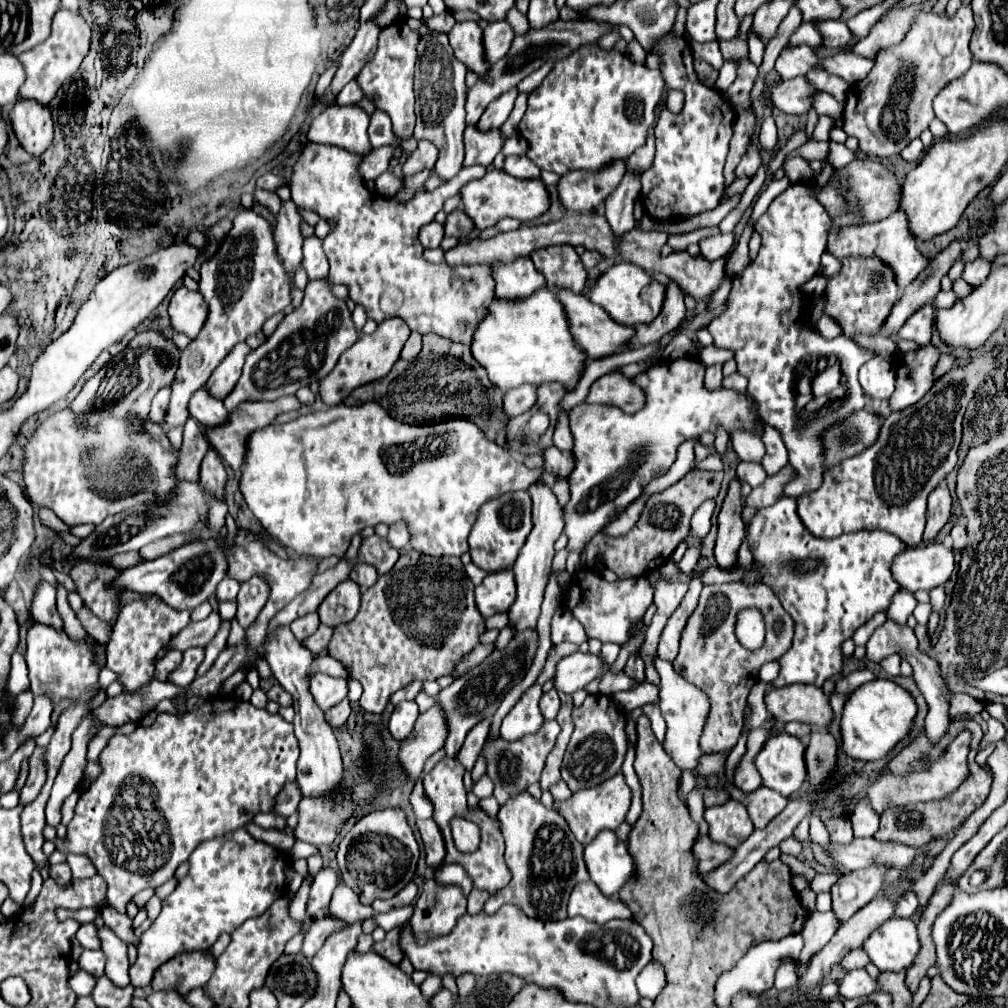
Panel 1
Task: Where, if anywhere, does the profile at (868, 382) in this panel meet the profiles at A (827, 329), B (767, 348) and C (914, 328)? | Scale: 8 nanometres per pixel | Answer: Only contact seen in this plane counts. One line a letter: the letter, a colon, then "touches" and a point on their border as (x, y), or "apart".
A: apart
B: touches (858, 372)
C: apart

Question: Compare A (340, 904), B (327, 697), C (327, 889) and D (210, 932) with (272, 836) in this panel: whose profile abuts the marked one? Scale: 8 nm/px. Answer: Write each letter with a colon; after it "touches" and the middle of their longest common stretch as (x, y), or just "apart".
A: apart
B: apart
C: apart
D: touches (264, 841)

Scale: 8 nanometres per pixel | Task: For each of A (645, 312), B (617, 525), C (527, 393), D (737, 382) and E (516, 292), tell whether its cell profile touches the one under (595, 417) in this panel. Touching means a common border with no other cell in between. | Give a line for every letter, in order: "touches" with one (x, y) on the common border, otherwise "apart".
A: apart
B: touches (631, 503)
C: apart
D: touches (733, 389)
E: apart

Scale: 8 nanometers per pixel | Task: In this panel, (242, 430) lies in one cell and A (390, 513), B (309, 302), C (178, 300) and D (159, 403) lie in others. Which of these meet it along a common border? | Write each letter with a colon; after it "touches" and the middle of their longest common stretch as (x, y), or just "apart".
A: touches (246, 442)
B: touches (260, 401)
C: apart
D: apart

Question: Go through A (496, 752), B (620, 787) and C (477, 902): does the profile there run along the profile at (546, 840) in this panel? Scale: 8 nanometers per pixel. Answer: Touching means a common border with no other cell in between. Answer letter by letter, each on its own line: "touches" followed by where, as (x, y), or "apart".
A: touches (513, 795)
B: touches (568, 827)
C: touches (485, 902)

